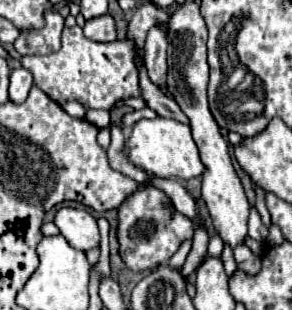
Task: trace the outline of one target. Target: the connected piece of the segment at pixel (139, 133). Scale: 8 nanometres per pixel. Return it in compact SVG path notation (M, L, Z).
M155 117L155 119L141 119L133 125L131 137L129 137L129 159L143 171L155 175L155 177L165 177L165 179L179 179L187 181L197 175L205 173L205 165L199 159L197 145L191 137L189 125L183 125L175 119L165 119L165 117Z

